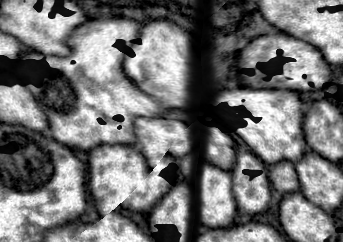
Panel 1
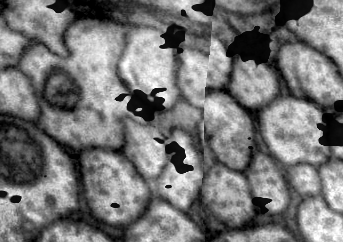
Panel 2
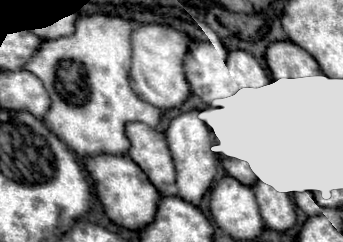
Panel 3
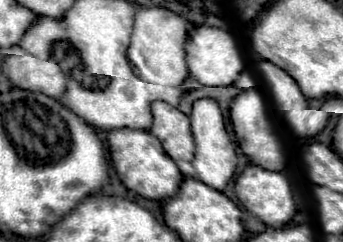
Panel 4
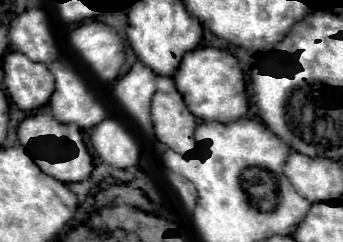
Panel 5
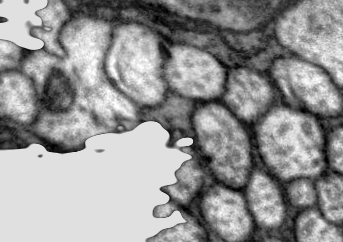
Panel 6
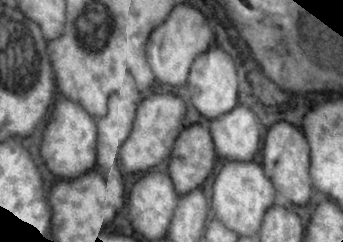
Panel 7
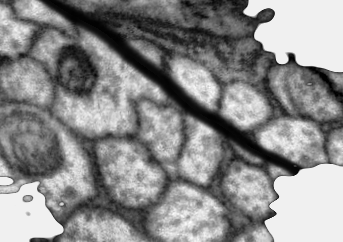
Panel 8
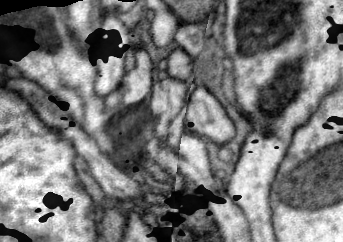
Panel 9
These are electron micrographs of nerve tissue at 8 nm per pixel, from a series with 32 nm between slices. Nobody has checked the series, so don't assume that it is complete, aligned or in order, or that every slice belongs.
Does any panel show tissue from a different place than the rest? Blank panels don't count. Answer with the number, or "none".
9

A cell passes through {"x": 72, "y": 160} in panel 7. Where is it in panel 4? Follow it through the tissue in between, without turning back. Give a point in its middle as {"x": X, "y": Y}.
{"x": 149, "y": 170}

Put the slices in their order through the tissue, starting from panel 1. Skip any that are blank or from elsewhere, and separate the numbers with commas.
1, 6, 2, 8, 4, 5, 3, 7

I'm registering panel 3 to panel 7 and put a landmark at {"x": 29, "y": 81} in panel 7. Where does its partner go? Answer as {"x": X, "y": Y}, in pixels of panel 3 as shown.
{"x": 50, "y": 164}

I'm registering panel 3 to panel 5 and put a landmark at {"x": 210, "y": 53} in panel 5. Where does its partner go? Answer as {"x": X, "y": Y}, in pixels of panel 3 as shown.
{"x": 132, "y": 223}

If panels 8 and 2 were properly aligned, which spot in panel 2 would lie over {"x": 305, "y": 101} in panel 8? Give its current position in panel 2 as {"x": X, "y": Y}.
{"x": 311, "y": 83}

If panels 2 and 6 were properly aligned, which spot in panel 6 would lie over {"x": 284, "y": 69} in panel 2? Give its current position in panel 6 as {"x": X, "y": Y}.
{"x": 278, "y": 79}

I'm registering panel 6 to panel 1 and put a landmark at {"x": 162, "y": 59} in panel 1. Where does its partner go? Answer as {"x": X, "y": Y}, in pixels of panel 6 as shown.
{"x": 131, "y": 59}

